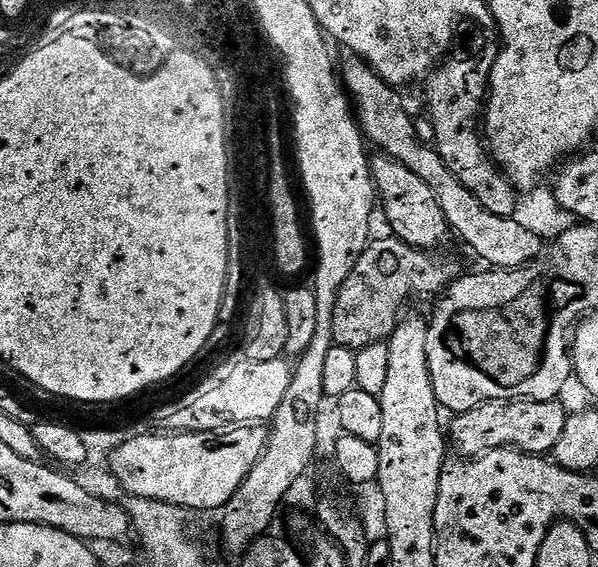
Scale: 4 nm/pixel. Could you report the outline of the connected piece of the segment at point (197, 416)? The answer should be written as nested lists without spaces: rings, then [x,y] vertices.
[[[240,356],[239,361],[223,361],[200,385],[195,385],[184,397],[163,405],[155,413],[154,428],[169,433],[221,433],[224,429],[234,429],[241,425],[263,425],[275,416],[277,407],[281,407],[281,398],[285,395],[293,379],[293,365],[286,356],[269,359],[269,363],[257,363],[257,359]]]

